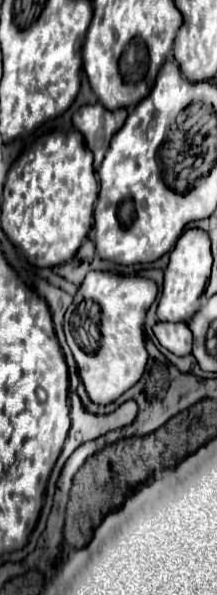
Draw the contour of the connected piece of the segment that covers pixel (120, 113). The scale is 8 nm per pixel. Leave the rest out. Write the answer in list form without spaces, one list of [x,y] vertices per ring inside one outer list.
[[[99,102],[93,106],[91,104],[81,106],[73,114],[73,128],[83,134],[87,148],[93,152],[95,170],[101,166],[101,162],[105,158],[109,140],[125,124],[127,116],[127,109],[109,111],[107,108],[103,108],[103,104],[99,104]]]

